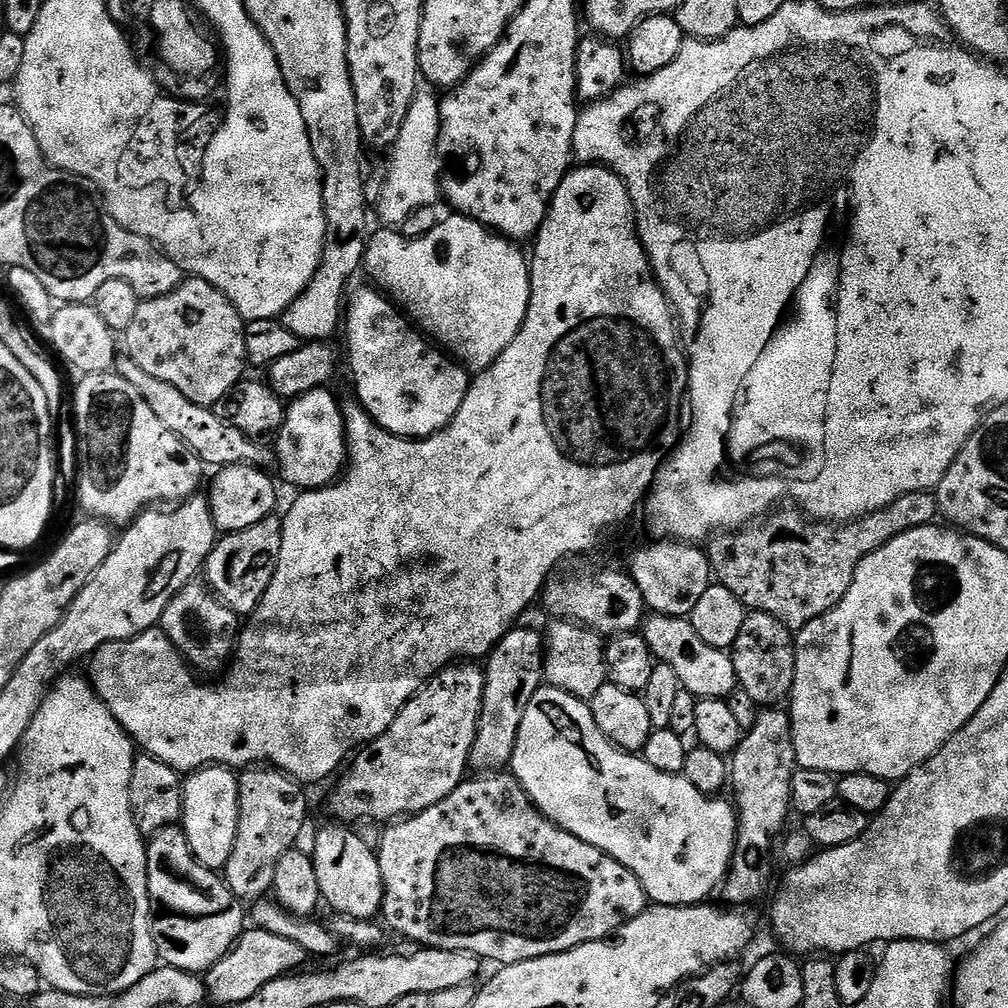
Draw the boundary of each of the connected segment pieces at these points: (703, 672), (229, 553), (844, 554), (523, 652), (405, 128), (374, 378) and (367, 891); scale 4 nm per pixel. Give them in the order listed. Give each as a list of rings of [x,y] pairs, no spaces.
[[[652,614],[642,625],[642,635],[646,646],[650,646],[653,657],[659,663],[671,666],[674,674],[678,674],[678,682],[683,691],[702,700],[727,700],[732,692],[737,691],[731,655],[723,648],[706,646],[706,642],[698,638],[698,630],[694,630],[691,619]]]
[[[276,514],[267,516],[262,522],[258,522],[258,526],[221,535],[204,561],[202,572],[208,587],[219,596],[223,604],[233,608],[237,616],[251,617],[260,604],[260,599],[266,594],[274,578],[276,559],[282,550],[283,533],[281,517]]]
[[[931,491],[906,494],[882,510],[871,512],[861,520],[841,525],[813,522],[803,511],[792,506],[785,508],[788,508],[785,512],[773,511],[767,518],[731,534],[717,535],[707,545],[706,551],[715,579],[722,586],[726,586],[726,590],[730,590],[734,598],[741,600],[745,609],[770,614],[793,630],[806,627],[810,622],[814,622],[814,618],[826,614],[831,608],[838,606],[842,598],[846,598],[846,590],[850,590],[850,582],[854,582],[854,574],[862,558],[874,554],[874,550],[889,544],[891,540],[898,538],[898,534],[906,534],[906,530],[935,524],[938,520],[936,497]]]
[[[513,627],[511,632],[507,632],[486,657],[482,710],[474,746],[468,756],[469,765],[477,768],[480,774],[495,774],[511,765],[518,726],[522,726],[522,714],[526,714],[530,698],[534,698],[536,691],[545,683],[545,637],[541,633],[539,636],[532,628],[520,627]]]
[[[417,91],[405,121],[402,122],[401,144],[391,149],[389,178],[378,205],[378,211],[385,225],[400,226],[396,224],[410,219],[419,208],[428,208],[436,199],[438,201],[441,199],[442,161],[436,152],[440,133],[440,100],[435,96],[437,93],[432,92]]]
[[[372,286],[367,287],[346,304],[348,364],[352,367],[352,380],[356,383],[355,399],[376,419],[377,424],[395,436],[433,436],[448,427],[448,423],[458,414],[468,393],[469,373],[451,355],[440,350],[428,352],[429,341],[413,327],[409,317],[383,292]]]
[[[336,826],[340,828],[324,828],[316,836],[316,845],[310,848],[310,855],[314,870],[317,871],[318,890],[321,901],[333,908],[337,917],[350,919],[375,921],[381,915],[384,907],[384,883],[382,882],[382,870],[380,869],[379,855],[359,836],[351,832],[351,827]]]

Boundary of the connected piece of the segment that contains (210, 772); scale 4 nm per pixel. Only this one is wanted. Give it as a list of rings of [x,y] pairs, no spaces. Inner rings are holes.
[[[212,765],[191,773],[183,783],[182,832],[194,857],[210,870],[222,870],[233,852],[238,828],[239,779],[229,768]]]

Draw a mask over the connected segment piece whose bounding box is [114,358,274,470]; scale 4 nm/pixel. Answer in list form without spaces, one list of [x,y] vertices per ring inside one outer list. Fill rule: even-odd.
[[[127,358],[117,359],[114,371],[117,376],[126,378],[126,382],[130,382],[130,386],[134,386],[134,390],[138,390],[138,394],[142,394],[146,406],[150,406],[150,410],[154,410],[154,414],[160,419],[162,426],[166,426],[166,430],[170,430],[170,434],[178,434],[180,441],[205,466],[212,467],[213,464],[213,469],[219,470],[235,464],[268,466],[268,463],[270,465],[273,463],[274,456],[269,449],[267,452],[266,449],[260,448],[264,446],[251,440],[246,434],[242,434],[242,430],[238,430],[236,426],[230,426],[219,411],[203,408],[190,402],[190,398],[186,398],[186,394],[181,394],[175,386],[170,386],[167,382],[158,382],[158,378],[146,374],[146,370],[142,370],[142,366],[138,366],[138,362]]]

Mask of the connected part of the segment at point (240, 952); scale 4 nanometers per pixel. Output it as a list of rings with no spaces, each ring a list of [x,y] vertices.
[[[249,927],[240,935],[235,948],[203,973],[202,979],[211,1003],[235,1006],[238,1002],[246,1002],[246,998],[254,998],[254,994],[270,982],[303,969],[304,963],[306,957],[302,946],[294,946],[294,942],[289,942],[287,938],[266,934],[266,930],[261,928]]]

